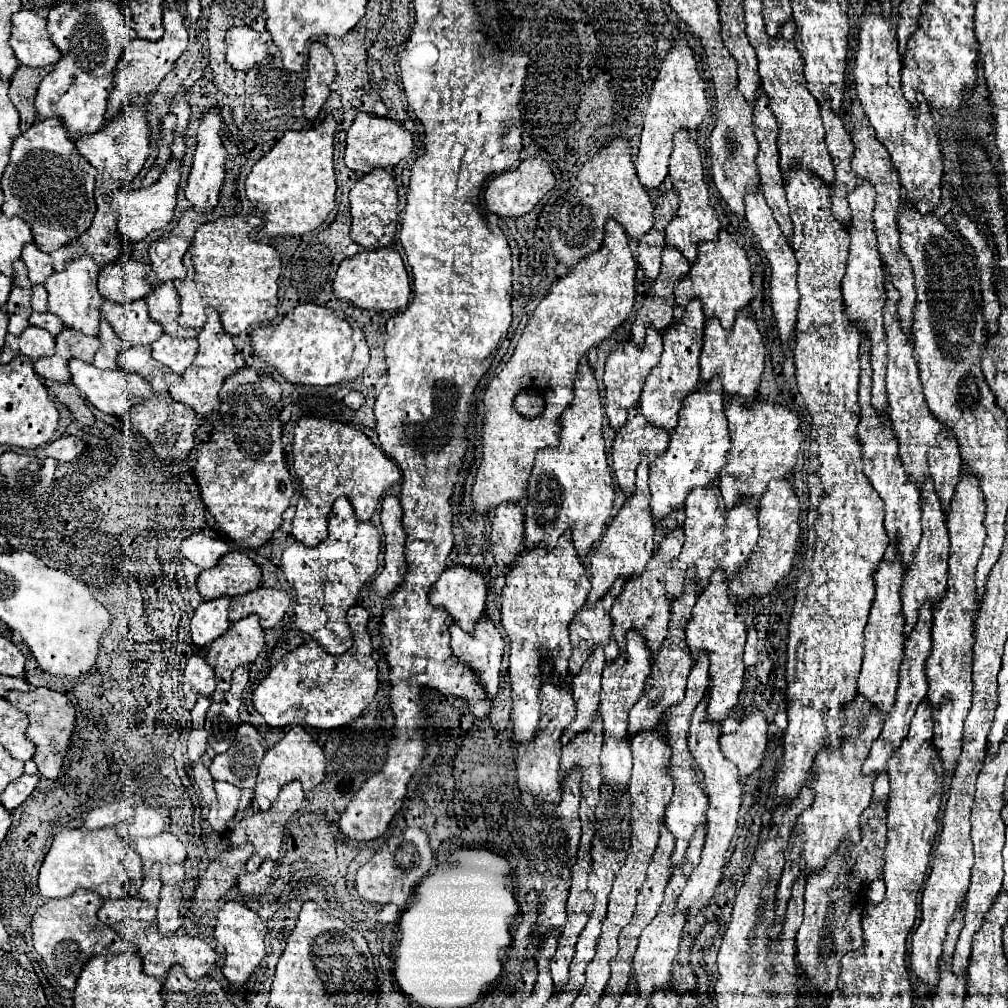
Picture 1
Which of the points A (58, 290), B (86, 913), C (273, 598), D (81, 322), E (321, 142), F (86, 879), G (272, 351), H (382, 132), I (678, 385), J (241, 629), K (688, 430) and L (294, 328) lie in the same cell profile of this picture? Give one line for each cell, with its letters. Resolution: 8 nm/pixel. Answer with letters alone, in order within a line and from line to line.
A D
B
C
E
F
G L
H
I
J
K

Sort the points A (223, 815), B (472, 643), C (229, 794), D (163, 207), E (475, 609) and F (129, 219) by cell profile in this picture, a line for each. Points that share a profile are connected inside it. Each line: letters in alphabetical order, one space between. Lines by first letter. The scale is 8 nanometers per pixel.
A C
B
D F
E

